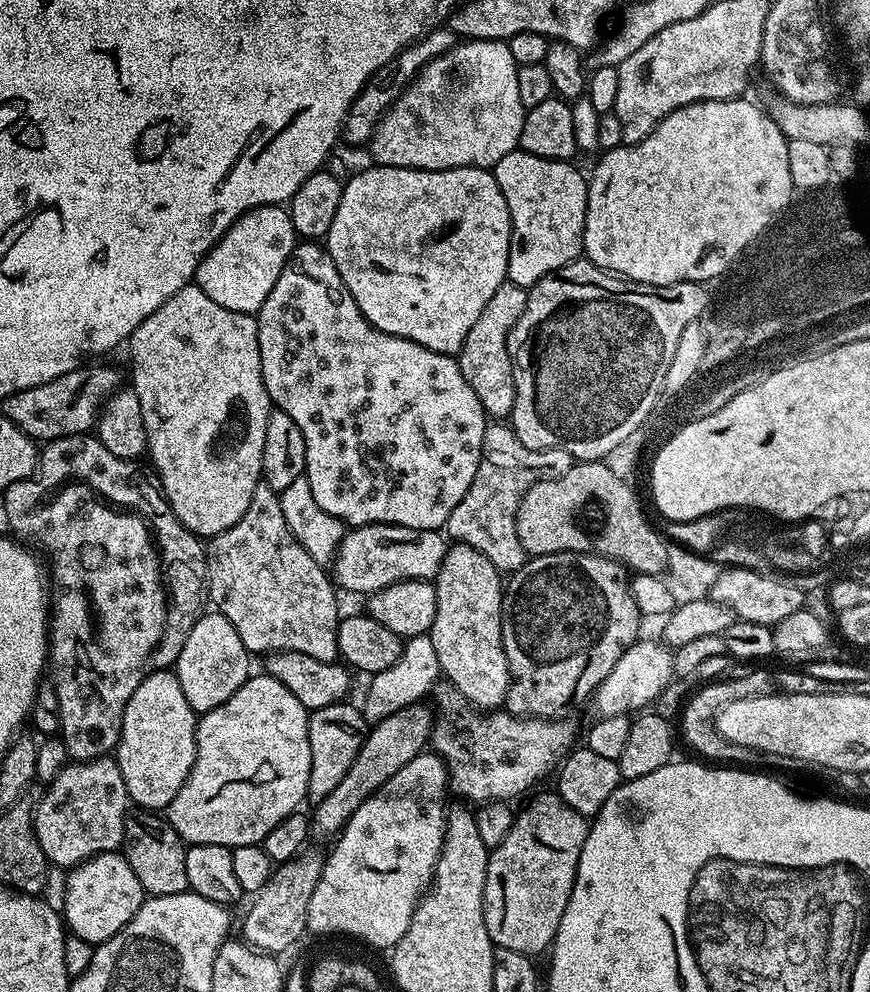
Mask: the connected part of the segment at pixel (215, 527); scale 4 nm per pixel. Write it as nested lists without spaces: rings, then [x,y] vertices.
[[[193,282],[187,284],[178,294],[174,294],[150,318],[134,330],[130,338],[132,344],[132,381],[130,387],[138,394],[138,402],[142,402],[142,422],[146,426],[146,438],[148,439],[147,459],[152,459],[151,467],[158,477],[158,483],[167,498],[172,512],[195,536],[211,538],[230,530],[246,514],[250,506],[250,498],[254,498],[254,490],[262,483],[262,446],[266,442],[266,422],[268,415],[274,411],[272,399],[268,397],[268,391],[262,378],[262,362],[258,350],[258,330],[256,329],[255,315],[246,313],[234,313],[218,306],[213,299],[208,298],[203,290]]]

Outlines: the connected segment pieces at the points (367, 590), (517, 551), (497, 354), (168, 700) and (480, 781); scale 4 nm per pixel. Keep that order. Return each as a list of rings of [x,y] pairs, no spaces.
[[[397,524],[349,527],[338,546],[330,572],[343,591],[345,588],[348,592],[371,594],[403,580],[432,580],[438,574],[449,547],[445,533],[434,528],[414,530],[410,526]]]
[[[489,423],[484,432],[478,474],[474,474],[474,482],[470,482],[470,490],[466,490],[462,502],[454,506],[446,525],[447,535],[455,543],[474,546],[478,554],[486,554],[486,558],[490,558],[490,562],[494,562],[501,573],[517,572],[526,559],[516,525],[518,506],[526,490],[540,480],[553,480],[566,474],[573,463],[572,456],[565,452],[535,452],[522,446],[507,423]]]
[[[506,282],[494,290],[490,302],[478,314],[478,322],[470,326],[470,334],[466,334],[466,342],[458,353],[462,378],[470,382],[470,390],[478,394],[478,402],[482,402],[485,413],[492,418],[511,417],[514,406],[514,374],[512,359],[508,353],[508,335],[510,330],[522,318],[522,310],[526,310],[527,291],[516,284]]]
[[[165,670],[150,674],[130,694],[130,702],[126,702],[126,710],[122,714],[122,730],[120,740],[116,743],[114,759],[118,770],[122,770],[122,782],[126,782],[128,799],[140,810],[164,810],[170,802],[174,802],[174,794],[182,788],[182,782],[190,774],[196,757],[196,722],[198,714],[186,702],[186,694],[182,694],[182,682],[178,682],[175,671]]]
[[[451,686],[445,689],[434,703],[430,744],[448,767],[449,789],[473,800],[468,801],[473,805],[489,804],[491,800],[515,801],[515,796],[522,795],[539,776],[551,773],[573,745],[576,728],[568,718],[541,720],[492,710],[483,720],[461,692]]]

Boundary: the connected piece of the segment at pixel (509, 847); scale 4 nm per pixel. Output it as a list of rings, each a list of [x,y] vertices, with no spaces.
[[[552,790],[534,797],[524,809],[516,812],[516,820],[510,826],[510,834],[502,838],[502,846],[488,853],[484,921],[495,947],[518,950],[518,954],[533,958],[539,957],[539,952],[547,953],[551,949],[552,939],[556,936],[562,914],[566,910],[566,902],[570,902],[582,846],[588,837],[588,825],[585,816],[566,806],[566,802],[562,802],[562,798]]]

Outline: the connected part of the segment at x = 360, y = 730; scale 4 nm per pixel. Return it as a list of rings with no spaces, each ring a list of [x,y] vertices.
[[[341,702],[322,706],[322,710],[311,713],[308,718],[308,737],[310,738],[310,782],[307,799],[315,802],[326,798],[338,782],[346,775],[346,770],[354,766],[354,758],[358,758],[358,750],[362,750],[364,739],[368,737],[370,724],[364,713],[355,704]]]

